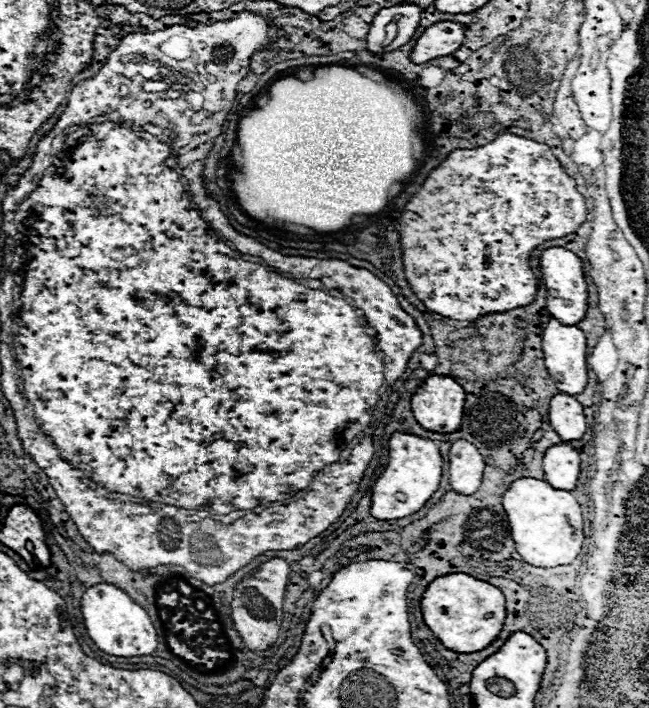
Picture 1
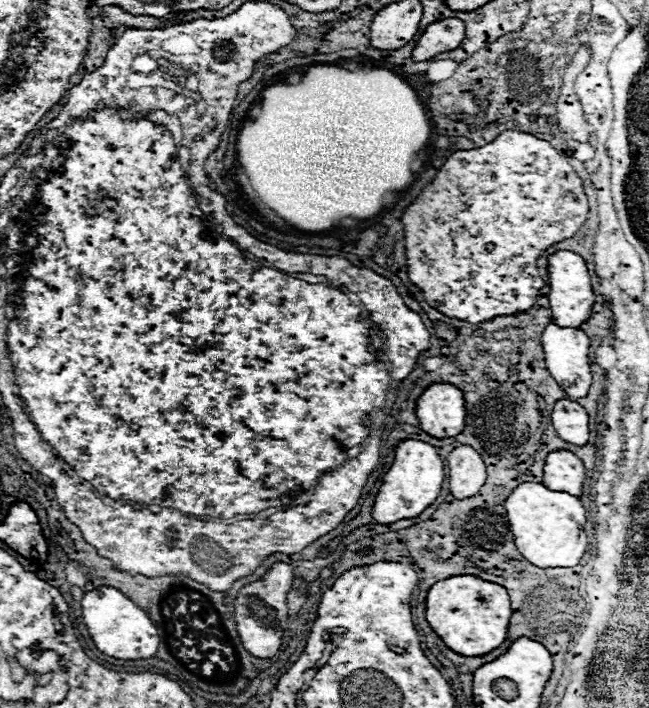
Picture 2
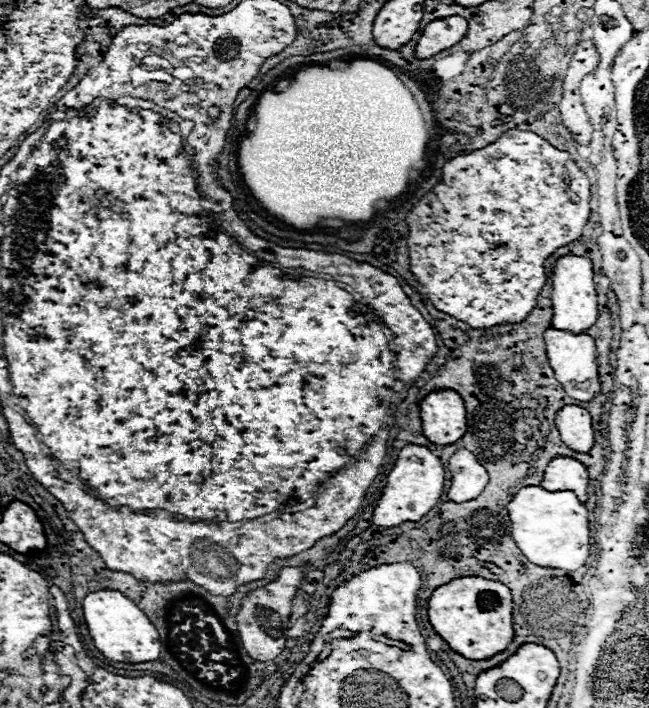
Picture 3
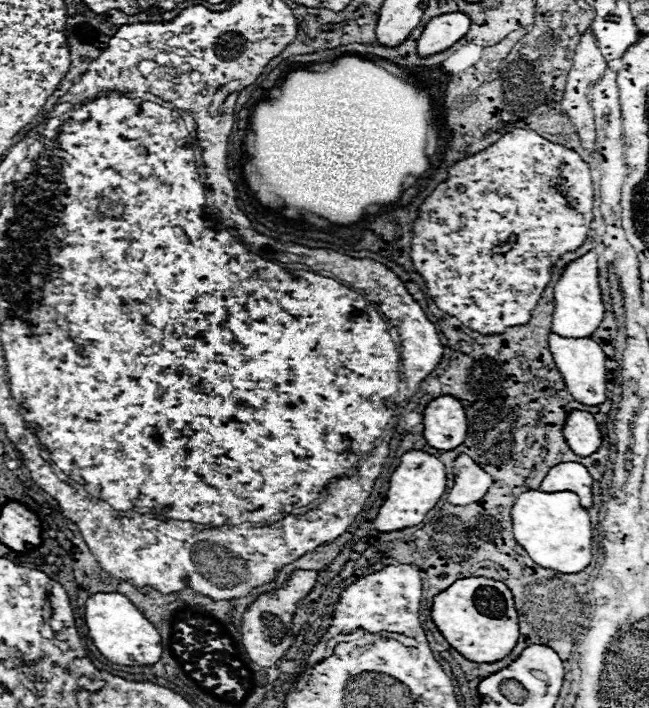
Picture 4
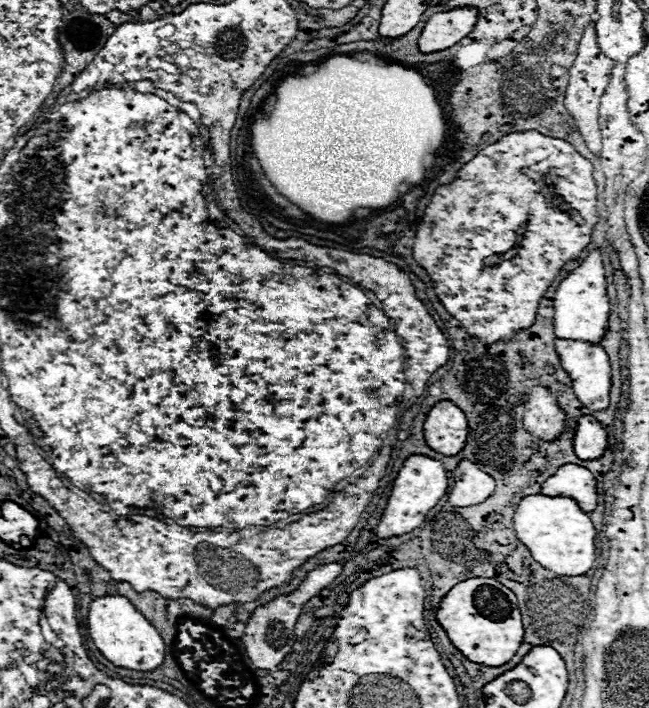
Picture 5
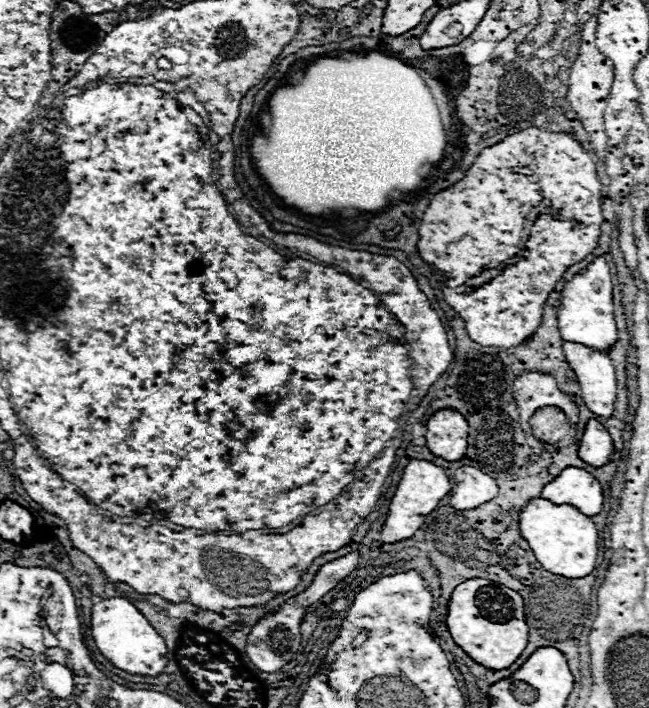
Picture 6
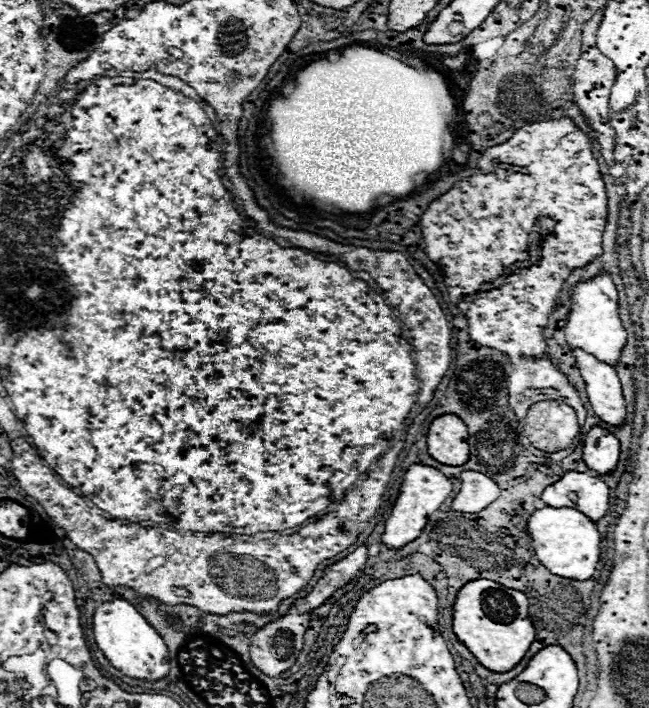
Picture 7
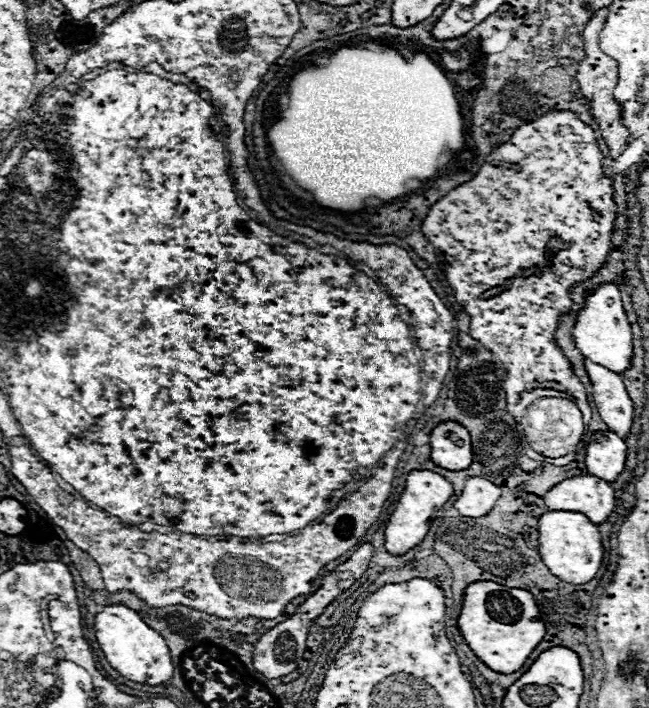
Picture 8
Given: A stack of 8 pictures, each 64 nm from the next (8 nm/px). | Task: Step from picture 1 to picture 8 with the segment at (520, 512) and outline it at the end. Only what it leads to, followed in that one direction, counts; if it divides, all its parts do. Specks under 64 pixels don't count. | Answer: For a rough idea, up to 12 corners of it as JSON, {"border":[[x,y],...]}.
{"border":[[580,512],[538,518],[554,576],[586,584],[602,564],[598,526]]}

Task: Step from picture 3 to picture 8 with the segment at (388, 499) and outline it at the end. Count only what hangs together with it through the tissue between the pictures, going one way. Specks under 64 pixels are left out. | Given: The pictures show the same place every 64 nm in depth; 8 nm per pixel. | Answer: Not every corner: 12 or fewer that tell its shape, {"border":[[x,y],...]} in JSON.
{"border":[[412,470],[384,530],[400,556],[428,532],[454,494],[444,476]]}

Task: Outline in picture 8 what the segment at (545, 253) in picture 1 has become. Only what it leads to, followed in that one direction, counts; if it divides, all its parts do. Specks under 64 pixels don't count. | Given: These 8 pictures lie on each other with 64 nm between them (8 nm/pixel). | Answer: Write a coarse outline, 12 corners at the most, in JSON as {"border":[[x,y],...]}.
{"border":[[590,290],[572,342],[614,372],[630,368],[632,328],[620,290]]}

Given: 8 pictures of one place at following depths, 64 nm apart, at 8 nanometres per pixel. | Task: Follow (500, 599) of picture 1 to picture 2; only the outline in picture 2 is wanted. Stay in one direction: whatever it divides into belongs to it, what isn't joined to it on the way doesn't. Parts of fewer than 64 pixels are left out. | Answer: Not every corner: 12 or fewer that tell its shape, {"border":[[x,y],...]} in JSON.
{"border":[[452,576],[426,594],[426,620],[462,656],[500,646],[504,586]]}

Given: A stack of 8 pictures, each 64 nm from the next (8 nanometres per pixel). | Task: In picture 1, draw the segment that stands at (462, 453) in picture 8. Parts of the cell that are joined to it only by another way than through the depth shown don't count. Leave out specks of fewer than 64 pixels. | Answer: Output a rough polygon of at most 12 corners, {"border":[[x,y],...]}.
{"border":[[426,376],[410,406],[432,432],[460,428],[466,392],[452,376]]}

